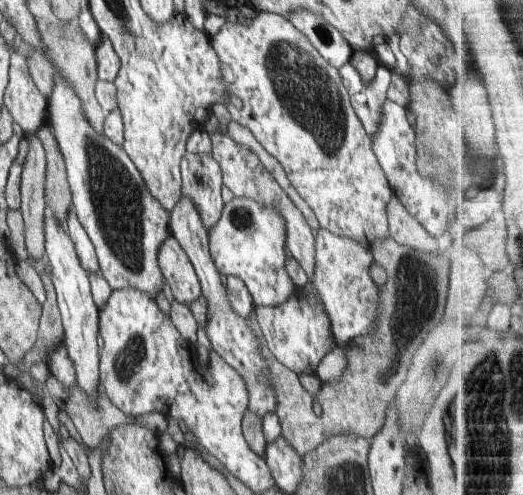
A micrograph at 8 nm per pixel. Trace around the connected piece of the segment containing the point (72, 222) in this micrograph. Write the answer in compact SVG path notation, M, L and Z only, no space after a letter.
M73 209L67 212L67 226L65 231L68 236L73 240L73 246L75 246L75 252L81 262L81 266L85 268L86 272L97 272L100 270L98 258L86 231L81 227L78 222L77 214L75 214Z

